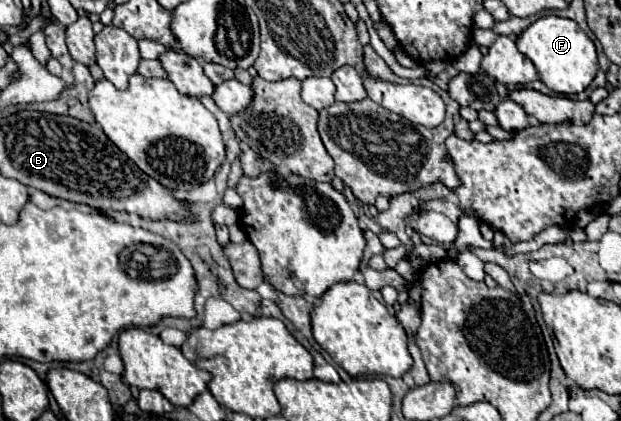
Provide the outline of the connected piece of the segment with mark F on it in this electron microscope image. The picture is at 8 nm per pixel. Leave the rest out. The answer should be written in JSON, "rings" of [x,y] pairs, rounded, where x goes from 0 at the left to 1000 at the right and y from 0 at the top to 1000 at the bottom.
{"rings":[[[874,38],[862,48],[836,90],[833,114],[855,138],[868,171],[868,190],[897,223],[939,219],[961,176],[961,124],[952,90],[932,67],[926,48],[903,38]]]}

